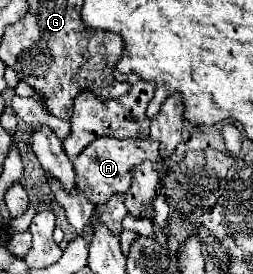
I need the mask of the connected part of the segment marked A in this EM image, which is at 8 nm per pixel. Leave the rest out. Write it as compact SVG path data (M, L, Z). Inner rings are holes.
M98 137L90 147L86 147L74 161L74 173L76 173L76 187L86 193L88 199L94 199L96 203L106 203L116 193L126 193L132 183L132 169L140 165L142 161L158 161L158 143L150 137L140 139L114 139L114 137Z

